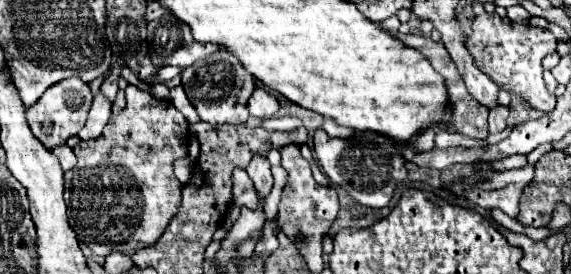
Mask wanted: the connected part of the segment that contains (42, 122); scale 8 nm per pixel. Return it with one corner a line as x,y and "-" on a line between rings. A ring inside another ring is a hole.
73,76
73,80
61,80
55,86
47,88
45,94
31,108
27,108
29,128
37,136
37,140
41,140
41,144
47,148
65,144
71,136
77,136
81,130
79,126
75,126
75,122
61,118
63,114
69,114
69,108
73,108
73,106
67,106
67,98
69,98
67,92
71,90
89,92
91,102
93,102
93,94
89,86
81,78
-
65,82
69,84
69,88
65,88

